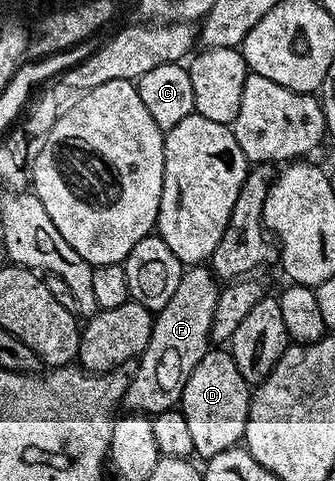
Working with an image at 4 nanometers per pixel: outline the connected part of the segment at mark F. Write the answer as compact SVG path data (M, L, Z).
M190 266L183 271L171 301L155 315L152 338L139 356L140 366L126 387L122 404L127 411L153 416L181 401L188 378L210 350L212 317L219 291L219 281L209 267Z

